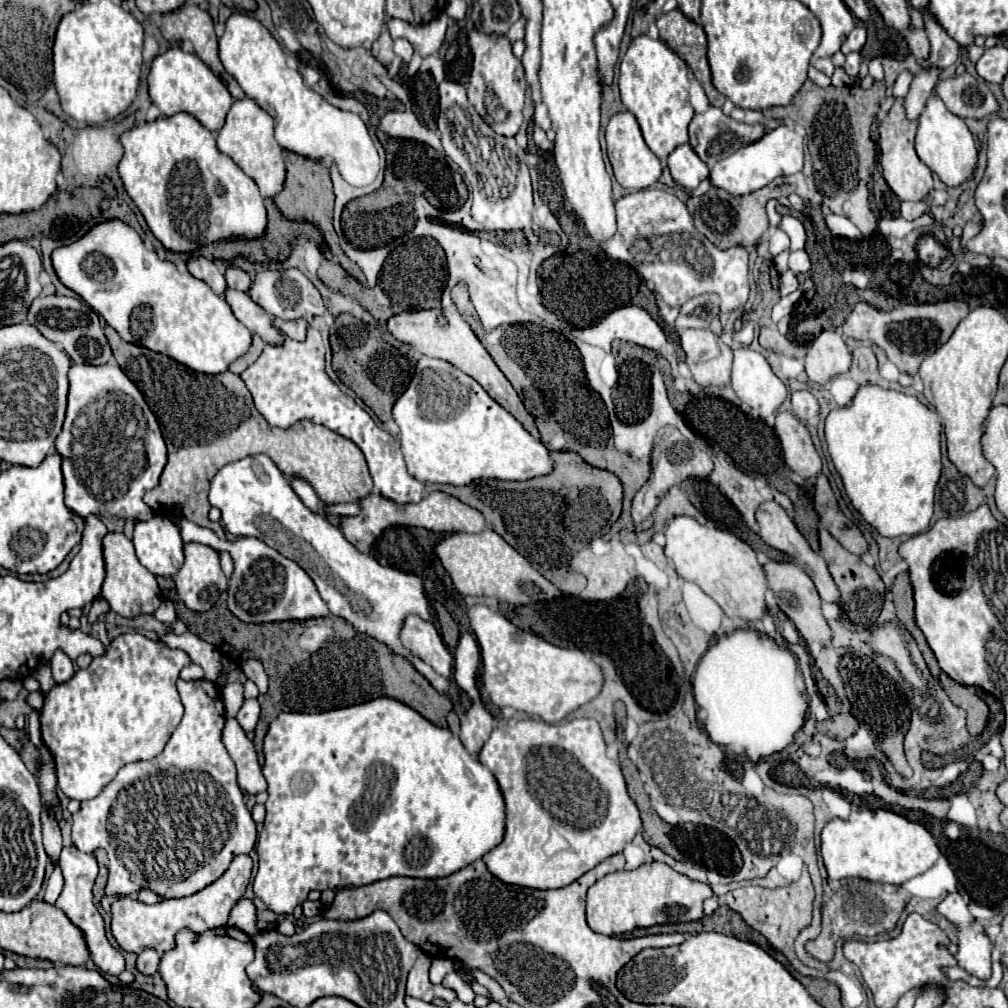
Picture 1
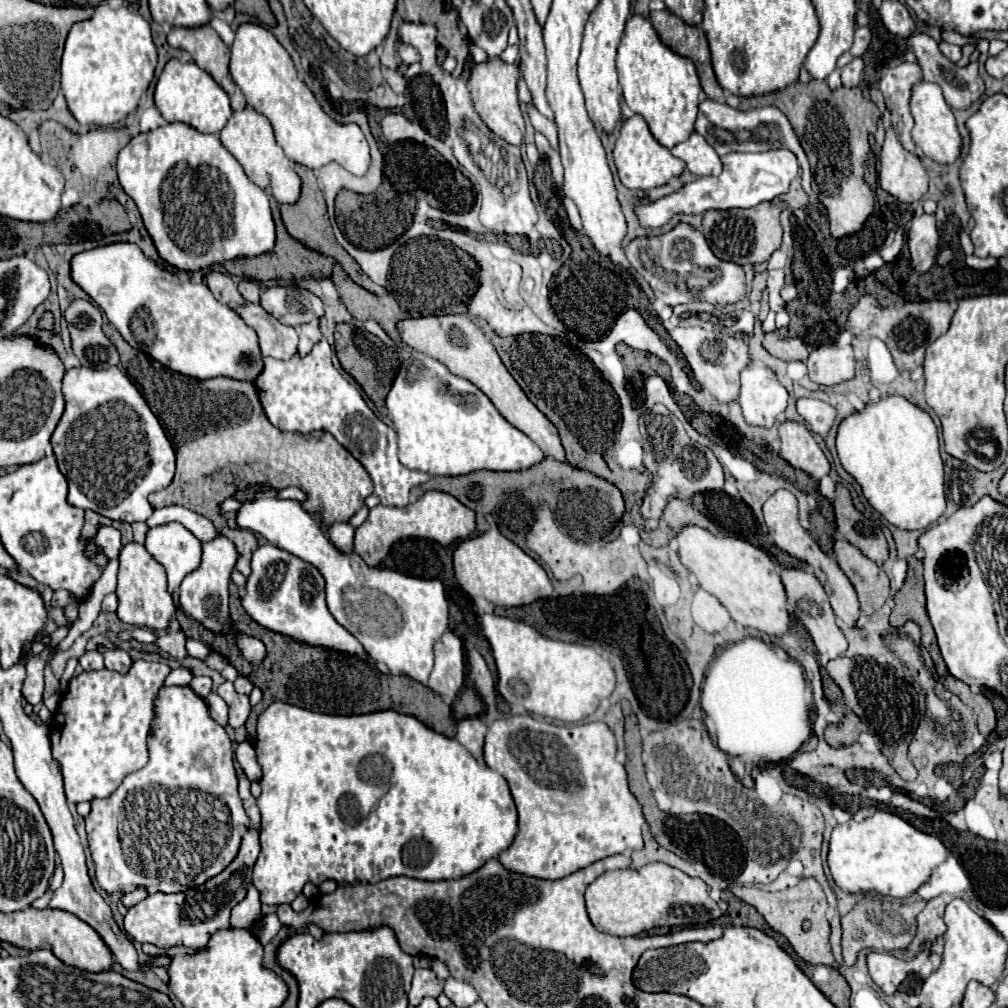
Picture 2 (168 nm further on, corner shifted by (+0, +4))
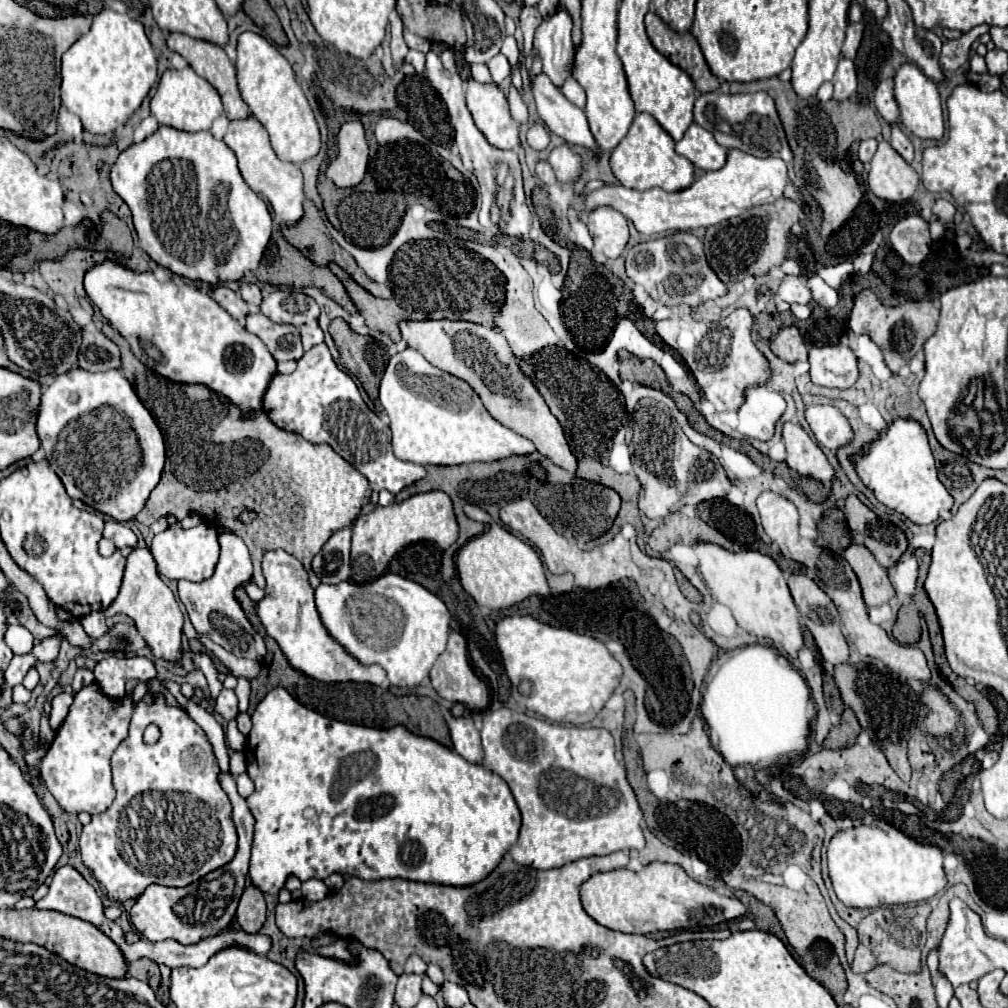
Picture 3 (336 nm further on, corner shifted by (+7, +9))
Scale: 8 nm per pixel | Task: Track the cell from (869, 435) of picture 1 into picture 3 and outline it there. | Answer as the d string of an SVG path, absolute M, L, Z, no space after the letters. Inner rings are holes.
M896 419L890 423L884 435L854 457L854 463L860 479L874 491L876 499L914 523L934 523L940 519L940 511L950 511L954 507L952 495L938 479L926 433L922 425L912 419Z

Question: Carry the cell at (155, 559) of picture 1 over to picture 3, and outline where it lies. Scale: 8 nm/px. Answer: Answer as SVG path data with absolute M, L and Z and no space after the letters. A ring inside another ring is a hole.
M202 523L192 529L182 529L178 525L154 535L150 551L156 559L158 571L168 579L186 579L200 583L202 579L210 579L214 575L214 567L218 563L218 533L214 527Z

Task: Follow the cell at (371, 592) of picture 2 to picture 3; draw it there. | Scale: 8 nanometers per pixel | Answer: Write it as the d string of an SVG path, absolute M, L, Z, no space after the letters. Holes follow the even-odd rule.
M386 573L370 585L354 585L354 583L338 583L338 585L320 585L314 591L314 601L318 607L318 615L328 635L342 647L346 647L348 655L354 655L360 663L376 663L380 665L390 683L400 689L414 689L422 681L428 681L430 667L438 659L438 655L446 649L448 633L450 633L450 611L444 601L440 601L434 593L424 589L422 585L404 579L394 573Z

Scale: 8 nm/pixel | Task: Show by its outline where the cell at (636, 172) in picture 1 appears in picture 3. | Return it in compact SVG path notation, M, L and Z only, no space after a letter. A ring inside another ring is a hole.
M638 113L628 135L620 141L620 145L614 149L610 157L612 171L616 179L624 187L634 187L634 189L648 189L648 187L662 187L664 191L682 191L694 183L694 165L686 159L680 157L674 151L674 139L658 125L658 121L652 115Z

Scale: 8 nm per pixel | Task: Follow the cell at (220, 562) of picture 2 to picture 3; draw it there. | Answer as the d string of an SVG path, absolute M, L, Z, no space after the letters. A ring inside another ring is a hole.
M224 533L218 539L220 539L222 553L220 553L220 561L216 565L214 575L202 583L178 581L178 597L186 605L190 621L198 633L206 633L214 643L222 645L226 651L234 653L236 657L262 659L266 655L264 639L252 629L238 599L234 597L234 591L238 587L244 587L244 583L252 579L252 561L250 561L248 549L238 535Z

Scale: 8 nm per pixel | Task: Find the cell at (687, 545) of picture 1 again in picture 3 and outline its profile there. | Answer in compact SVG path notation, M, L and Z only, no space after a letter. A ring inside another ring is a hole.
M698 543L694 551L700 559L698 569L708 583L712 597L732 611L736 623L758 639L770 639L774 647L796 659L804 647L798 607L794 605L786 579L774 559L758 551L726 551L714 543Z

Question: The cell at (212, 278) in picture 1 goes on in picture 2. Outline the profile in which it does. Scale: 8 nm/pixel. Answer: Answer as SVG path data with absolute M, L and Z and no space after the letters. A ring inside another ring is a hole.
M207 270L205 272L205 282L207 282L209 290L213 292L213 296L219 302L231 306L233 310L237 310L243 304L243 298L241 298L241 294L237 290L237 284L235 284L235 280L229 274Z

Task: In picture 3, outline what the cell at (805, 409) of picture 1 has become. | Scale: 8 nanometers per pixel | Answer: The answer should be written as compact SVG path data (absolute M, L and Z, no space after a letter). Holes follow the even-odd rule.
M808 405L806 419L816 439L832 451L850 443L852 439L852 427L848 419L832 405Z

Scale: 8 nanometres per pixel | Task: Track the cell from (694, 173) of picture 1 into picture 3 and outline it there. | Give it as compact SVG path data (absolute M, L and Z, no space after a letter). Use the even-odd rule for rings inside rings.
M692 123L684 139L676 143L676 153L692 161L702 171L716 171L726 163L728 149L718 145L710 131Z

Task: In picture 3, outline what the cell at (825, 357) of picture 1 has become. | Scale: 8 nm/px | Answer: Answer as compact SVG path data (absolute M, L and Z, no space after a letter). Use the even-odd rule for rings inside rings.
M846 345L810 349L810 377L814 385L848 389L858 381L858 359Z

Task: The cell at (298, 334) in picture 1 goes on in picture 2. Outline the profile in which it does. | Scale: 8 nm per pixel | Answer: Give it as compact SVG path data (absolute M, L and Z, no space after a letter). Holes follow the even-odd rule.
M301 324L301 326L295 326L295 330L299 334L299 354L305 356L313 348L313 344L321 340L321 332L313 324Z

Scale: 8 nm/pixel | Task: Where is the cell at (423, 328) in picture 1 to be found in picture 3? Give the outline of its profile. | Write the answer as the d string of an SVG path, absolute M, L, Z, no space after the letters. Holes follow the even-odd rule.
M402 321L400 323L402 339L422 353L434 367L466 381L482 399L488 413L512 429L514 433L530 439L536 449L548 457L558 467L570 471L572 475L578 469L578 461L574 459L564 431L558 419L550 413L548 403L542 399L542 393L534 387L534 381L524 375L518 367L518 357L508 345L506 337L486 325L476 325L468 321Z

